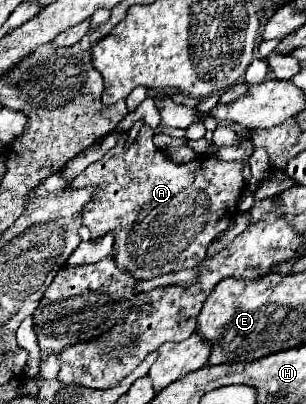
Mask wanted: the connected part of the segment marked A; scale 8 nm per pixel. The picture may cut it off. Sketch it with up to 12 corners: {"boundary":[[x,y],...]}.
{"boundary":[[144,124],[70,188],[138,282],[188,270],[230,226],[244,166],[176,164]]}

